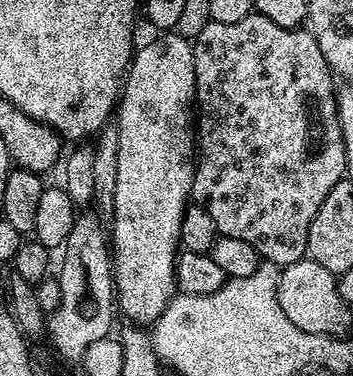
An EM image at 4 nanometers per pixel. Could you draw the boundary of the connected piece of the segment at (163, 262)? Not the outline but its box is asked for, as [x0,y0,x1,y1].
[112,32,196,324]

